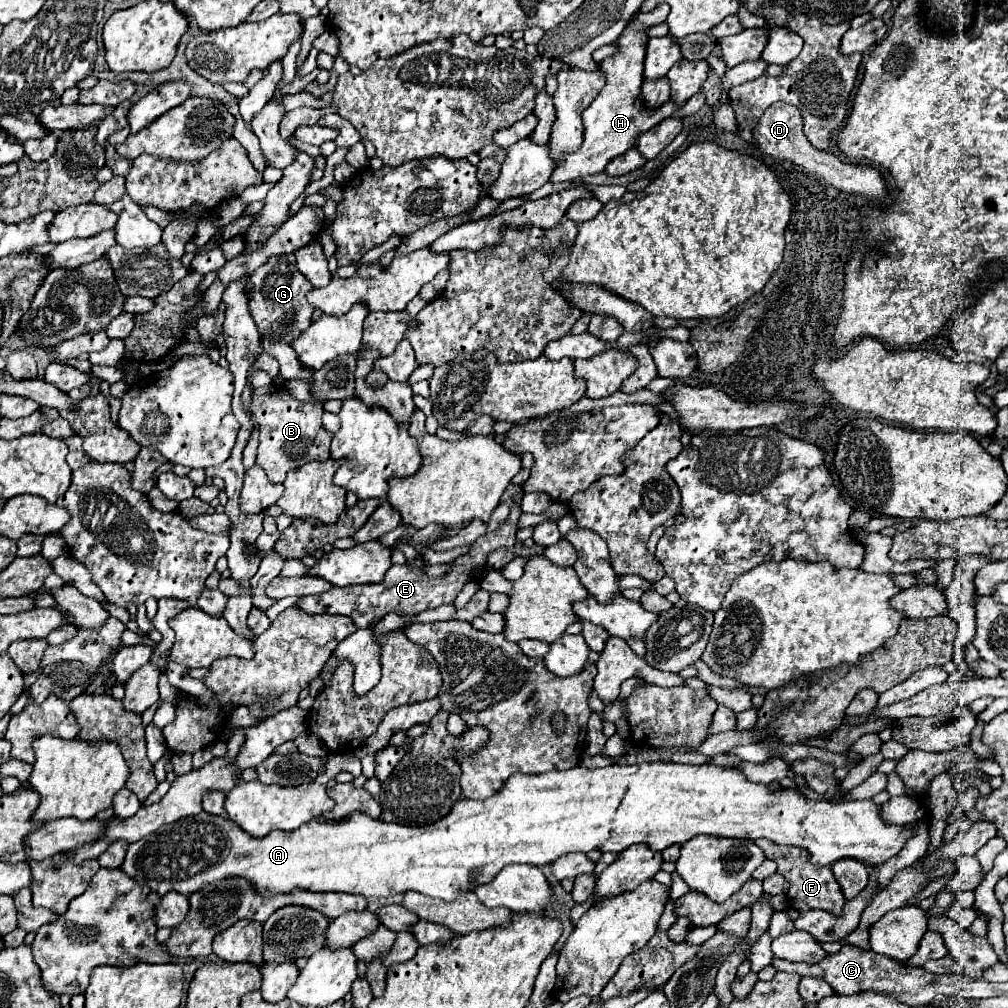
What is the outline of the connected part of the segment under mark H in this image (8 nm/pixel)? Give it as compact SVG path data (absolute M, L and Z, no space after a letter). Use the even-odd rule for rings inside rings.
M653 9L651 13L635 13L631 17L631 23L623 29L623 33L615 39L617 51L603 59L599 63L599 69L605 73L605 85L599 91L599 95L593 99L593 103L583 111L583 125L585 125L585 135L583 135L583 145L577 153L569 153L563 157L563 163L559 163L551 175L551 183L561 183L561 181L573 181L585 175L597 175L605 171L605 165L625 153L627 149L635 147L635 141L641 133L649 131L663 119L669 119L675 109L681 105L675 105L675 101L667 101L659 107L659 111L651 111L643 105L641 99L641 83L643 83L643 59L645 59L645 45L647 45L647 31L653 25L665 23L667 19L667 9Z

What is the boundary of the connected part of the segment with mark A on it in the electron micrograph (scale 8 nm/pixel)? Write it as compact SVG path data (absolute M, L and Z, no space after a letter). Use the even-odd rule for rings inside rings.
M641 763L641 765L609 765L603 769L585 769L585 767L575 767L575 769L567 769L567 771L551 771L551 773L541 773L539 777L527 777L523 773L515 773L507 779L505 787L483 799L483 801L471 801L471 799L461 799L453 805L453 809L449 811L447 817L443 817L437 823L425 825L425 827L407 827L407 825L395 825L395 823L385 823L385 821L377 821L371 819L363 813L351 813L345 821L337 821L337 823L325 823L319 819L313 819L309 823L303 823L299 829L295 829L293 833L285 833L285 831L271 831L269 835L265 835L263 839L255 839L249 837L243 829L239 829L239 825L235 825L229 819L217 817L217 815L209 815L205 811L201 811L195 817L185 817L179 819L171 825L165 825L163 829L159 829L153 835L147 835L143 839L139 839L137 843L131 843L127 849L127 857L125 863L121 865L121 871L127 873L129 877L133 877L137 883L141 885L149 885L153 891L157 891L157 895L165 895L169 891L177 891L185 897L189 897L191 893L199 891L203 885L207 883L215 883L233 875L245 877L249 879L257 891L263 897L273 897L277 893L289 893L295 887L305 889L305 891L317 891L317 893L325 893L325 891L337 891L337 893L355 893L355 895L365 895L365 897L389 897L389 895L401 895L407 891L417 891L429 897L437 897L443 901L453 901L457 895L461 893L471 893L471 881L469 881L469 873L473 869L479 869L479 883L491 881L499 869L503 869L505 865L511 863L527 863L527 865L549 865L551 861L563 857L565 853L589 853L593 849L599 849L603 853L613 851L613 853L621 853L623 849L629 849L631 845L647 845L651 851L663 851L669 845L683 845L685 841L689 841L695 835L715 835L715 837L735 837L735 839L759 839L765 837L777 845L793 845L799 847L803 851L809 853L809 861L817 863L817 865L833 865L839 859L855 859L861 861L869 867L879 867L883 865L889 857L895 857L903 845L907 843L909 837L913 837L913 829L909 825L887 825L881 819L881 807L877 803L873 803L873 799L863 799L863 801L819 801L819 799L809 799L799 795L795 789L791 787L779 787L779 789L771 789L769 785L763 783L751 783L739 769L731 769L731 767L717 767L717 765L679 765L679 763Z

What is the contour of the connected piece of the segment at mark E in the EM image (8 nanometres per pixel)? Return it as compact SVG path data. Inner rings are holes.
M509 485L501 497L501 501L507 501L509 497L515 499L515 505L507 517L507 521L495 529L493 533L487 533L483 537L479 537L473 545L471 545L471 553L459 557L453 561L451 571L445 577L437 577L431 579L427 577L421 569L413 569L411 565L391 565L391 569L385 573L383 581L379 583L367 583L367 585L353 585L353 587L337 587L337 589L329 589L327 593L321 595L307 595L301 597L299 603L295 607L303 609L305 613L337 613L337 615L347 615L353 619L353 623L361 629L365 627L373 627L383 615L387 613L397 613L397 615L417 615L421 611L427 609L437 609L441 605L453 603L457 593L463 589L463 585L471 579L471 573L477 569L483 569L487 565L487 553L499 547L511 547L515 545L515 533L517 533L517 519L521 515L521 507L519 501L523 497L523 489L517 485Z

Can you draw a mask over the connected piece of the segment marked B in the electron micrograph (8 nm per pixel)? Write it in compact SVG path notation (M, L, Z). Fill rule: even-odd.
M265 385L253 389L251 415L259 425L257 465L265 469L271 483L283 483L289 469L309 461L327 461L331 433L323 429L323 403L297 401L283 385Z

